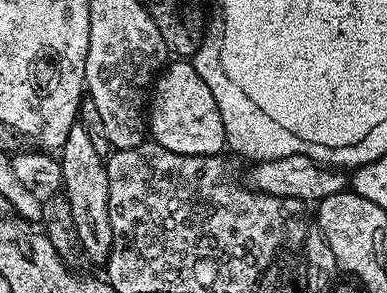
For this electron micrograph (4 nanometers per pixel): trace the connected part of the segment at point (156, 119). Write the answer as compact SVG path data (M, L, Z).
M189 60L174 62L163 68L155 78L148 105L149 136L153 142L174 153L214 157L214 154L225 150L226 134L212 97L211 84L204 81Z

